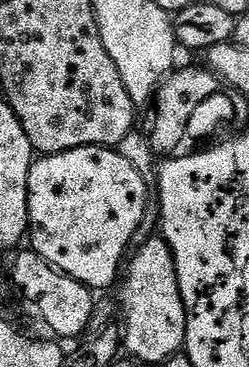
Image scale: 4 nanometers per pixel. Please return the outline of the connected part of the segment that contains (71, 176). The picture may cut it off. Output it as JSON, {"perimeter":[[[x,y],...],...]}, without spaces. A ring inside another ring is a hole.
{"perimeter":[[[78,147],[36,158],[27,178],[30,250],[96,293],[102,293],[106,287],[114,288],[128,254],[127,247],[132,246],[131,238],[137,233],[137,225],[141,225],[141,217],[147,208],[148,190],[145,181],[141,181],[141,173],[137,173],[117,149]]]}

